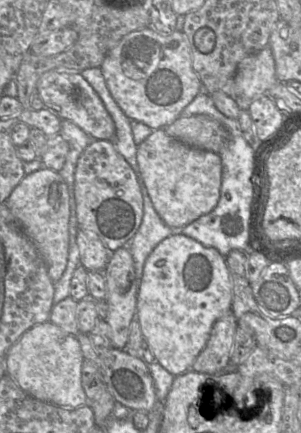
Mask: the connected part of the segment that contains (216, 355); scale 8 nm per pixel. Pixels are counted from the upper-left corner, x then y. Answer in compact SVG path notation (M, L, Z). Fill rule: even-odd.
M227 311L213 325L210 338L192 369L206 374L221 372L230 363L237 327L233 311Z

